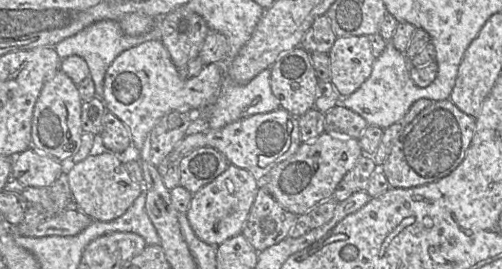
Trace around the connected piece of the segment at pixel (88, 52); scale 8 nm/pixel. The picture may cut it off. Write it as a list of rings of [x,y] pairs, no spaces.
[[[160,18],[157,19],[155,26],[149,32],[138,36],[130,36],[124,33],[116,20],[101,20],[89,25],[75,35],[65,38],[57,43],[54,48],[61,60],[71,55],[78,55],[87,62],[90,76],[95,84],[96,96],[104,102],[104,78],[110,64],[127,49],[150,40],[161,41],[162,32],[159,20]]]

